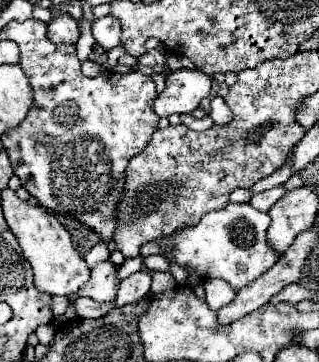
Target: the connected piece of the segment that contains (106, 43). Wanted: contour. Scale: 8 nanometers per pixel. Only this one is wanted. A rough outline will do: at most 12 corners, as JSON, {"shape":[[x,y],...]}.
{"shape":[[112,16],[92,24],[96,46],[110,52],[120,46],[120,22]]}

